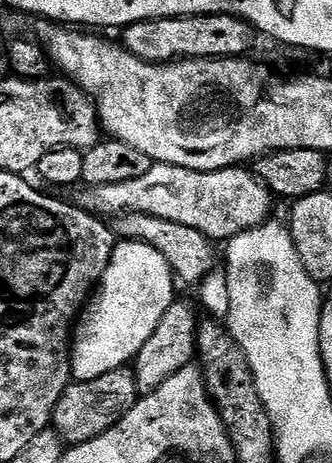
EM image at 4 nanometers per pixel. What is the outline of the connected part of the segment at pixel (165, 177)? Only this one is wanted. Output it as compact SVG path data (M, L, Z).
M155 163L149 169L149 173L135 178L134 181L121 181L115 185L96 187L93 195L105 210L111 211L110 213L136 211L165 217L167 221L177 221L177 225L189 225L189 229L197 229L205 233L212 241L226 241L243 231L260 227L261 224L268 222L270 215L267 214L271 211L271 201L273 201L272 191L263 180L257 178L254 170L237 166L227 167L223 171L194 171L168 163Z

